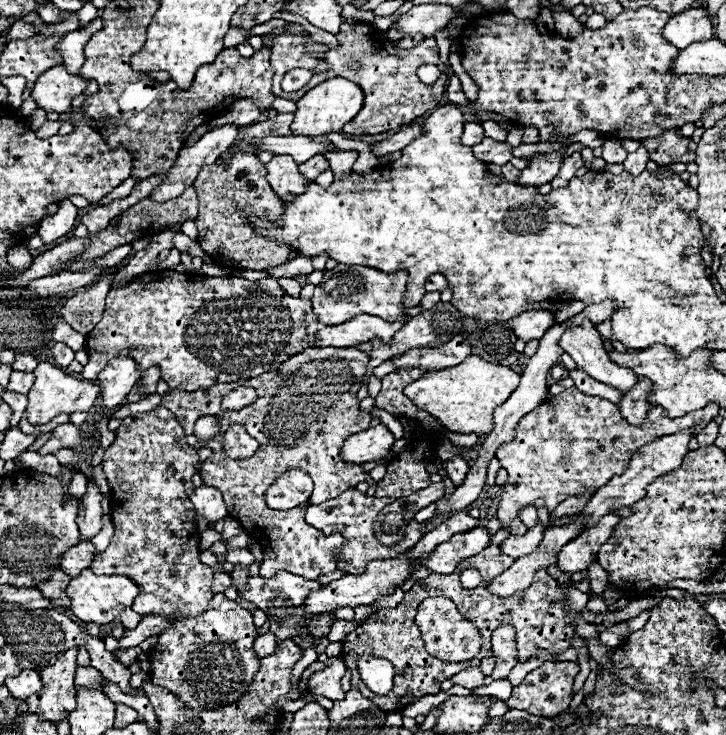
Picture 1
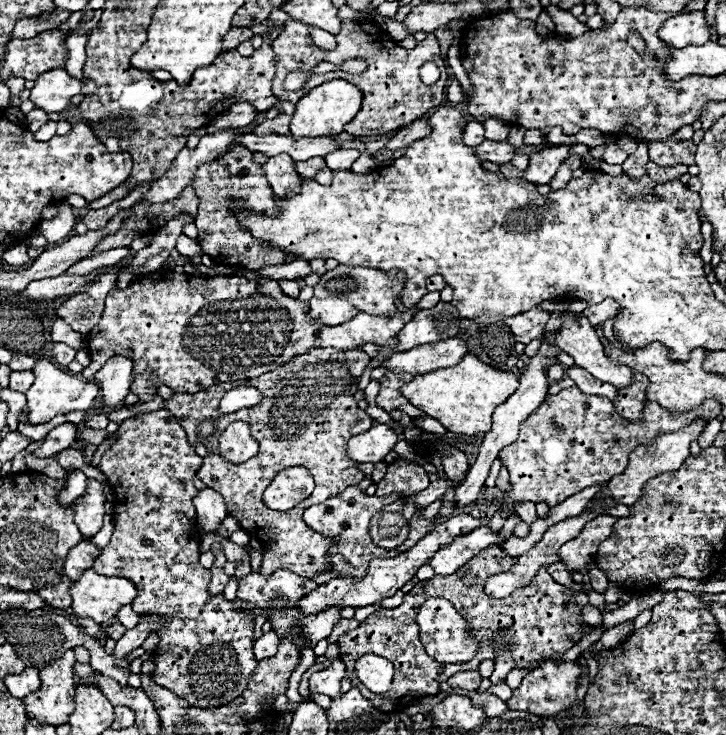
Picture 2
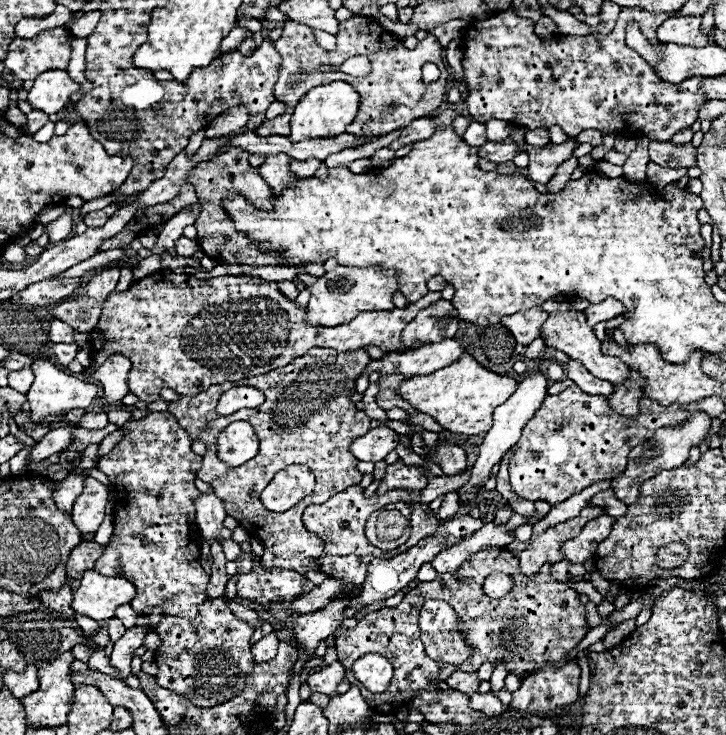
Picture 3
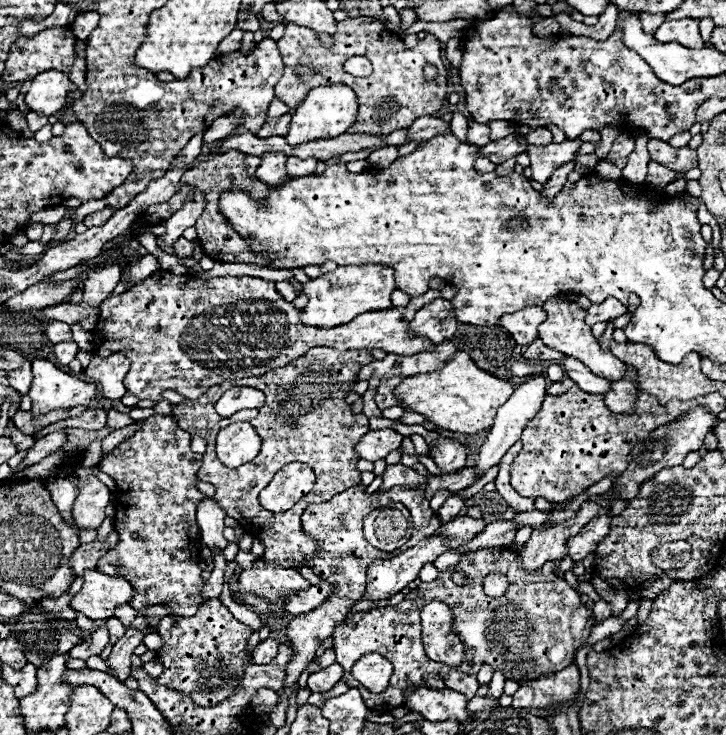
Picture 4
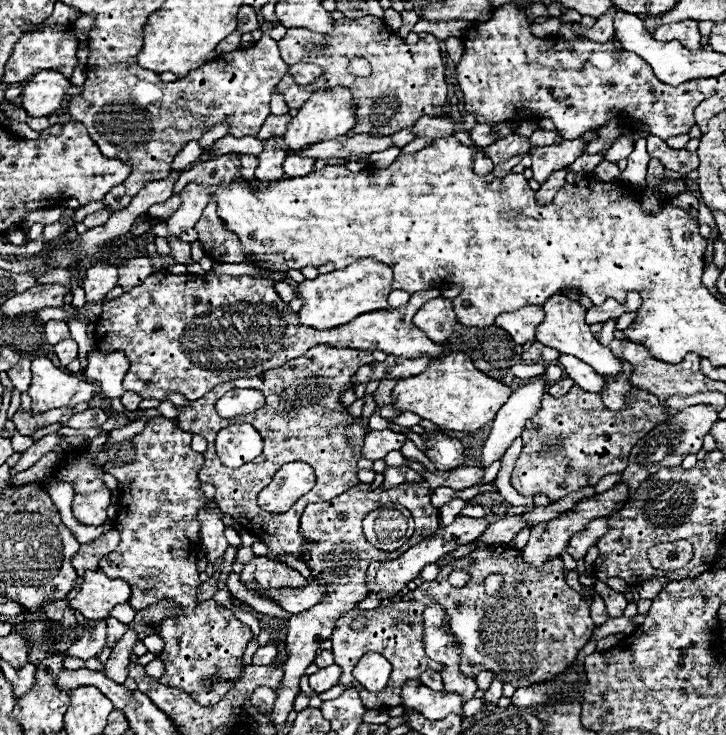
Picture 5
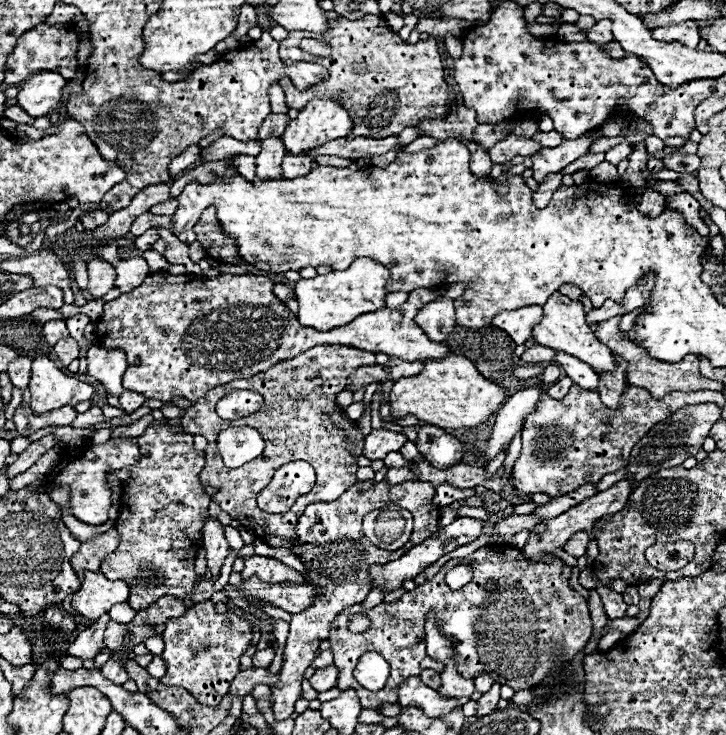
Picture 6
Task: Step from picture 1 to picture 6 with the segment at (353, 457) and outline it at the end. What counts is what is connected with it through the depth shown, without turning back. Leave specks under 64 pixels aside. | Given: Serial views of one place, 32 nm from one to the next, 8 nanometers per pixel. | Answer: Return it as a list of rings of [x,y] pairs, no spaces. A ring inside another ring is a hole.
[[[372,430],[364,440],[362,454],[370,460],[382,460],[390,452],[398,452],[406,444],[406,436],[402,432],[392,430]]]

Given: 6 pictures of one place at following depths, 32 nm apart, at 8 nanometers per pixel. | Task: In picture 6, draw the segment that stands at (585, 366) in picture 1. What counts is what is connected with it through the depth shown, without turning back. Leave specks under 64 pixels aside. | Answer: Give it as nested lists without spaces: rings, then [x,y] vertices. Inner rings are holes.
[[[560,292],[552,294],[548,298],[548,302],[544,304],[544,318],[534,328],[534,340],[538,344],[548,346],[548,348],[556,348],[556,350],[566,352],[570,356],[576,356],[582,362],[586,362],[592,368],[596,368],[598,372],[612,372],[612,370],[616,370],[614,354],[608,348],[604,348],[604,344],[600,344],[600,340],[594,336],[594,332],[586,324],[586,320],[584,320],[584,306],[578,300],[570,300],[568,296],[560,294]]]

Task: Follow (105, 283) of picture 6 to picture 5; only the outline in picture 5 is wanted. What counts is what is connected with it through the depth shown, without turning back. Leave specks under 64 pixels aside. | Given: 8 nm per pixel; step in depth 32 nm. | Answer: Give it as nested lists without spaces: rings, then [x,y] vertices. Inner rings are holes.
[[[94,262],[86,270],[86,304],[96,304],[118,284],[118,268],[108,262]]]

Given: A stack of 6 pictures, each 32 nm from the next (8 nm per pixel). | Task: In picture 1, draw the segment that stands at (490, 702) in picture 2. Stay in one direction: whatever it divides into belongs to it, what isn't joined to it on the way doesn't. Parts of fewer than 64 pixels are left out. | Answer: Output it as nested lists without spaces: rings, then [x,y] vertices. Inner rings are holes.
[[[492,696],[490,698],[492,700],[492,704],[488,710],[489,717],[491,719],[502,718],[502,716],[504,716],[504,714],[509,710],[508,706],[502,700],[498,700]]]

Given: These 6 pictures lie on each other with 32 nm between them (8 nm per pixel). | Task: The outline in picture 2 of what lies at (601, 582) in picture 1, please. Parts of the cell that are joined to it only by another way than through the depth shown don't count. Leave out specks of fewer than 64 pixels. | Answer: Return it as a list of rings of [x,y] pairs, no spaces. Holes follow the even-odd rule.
[[[594,564],[590,570],[588,570],[588,576],[590,576],[590,586],[594,592],[606,592],[606,586],[608,586],[608,578],[606,574]]]

